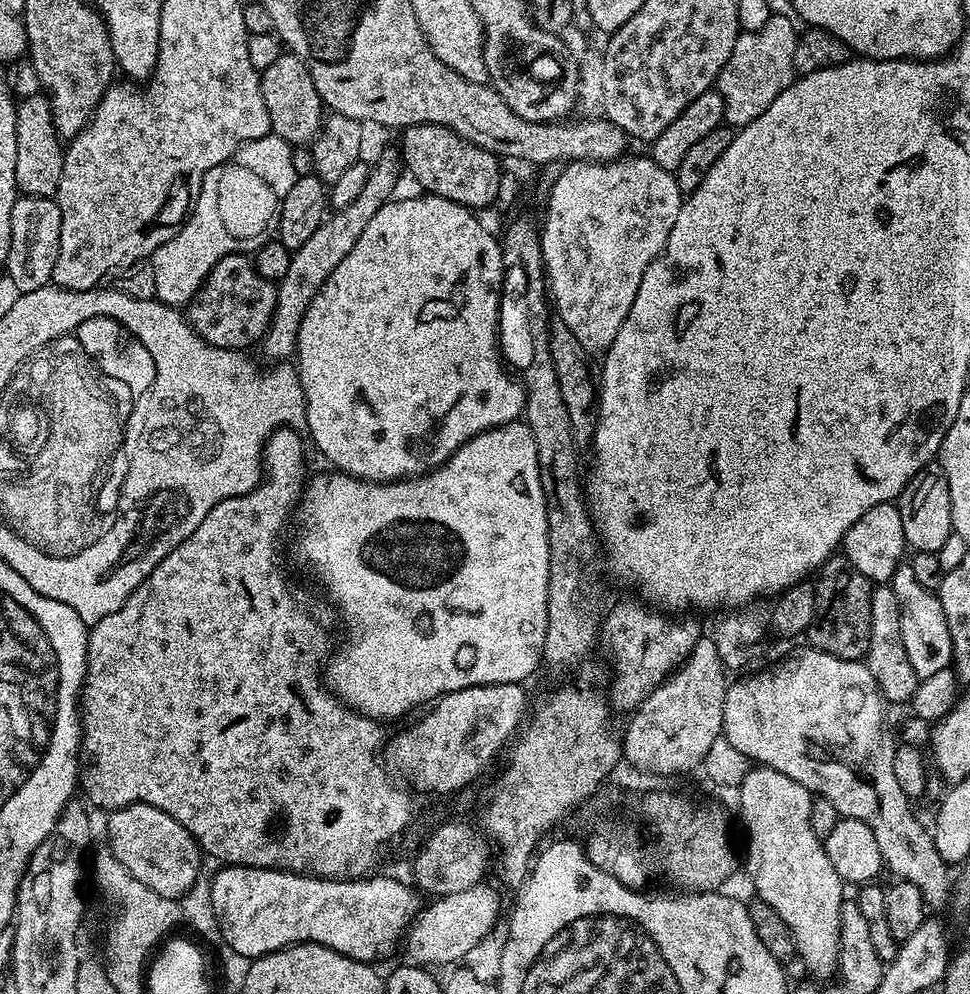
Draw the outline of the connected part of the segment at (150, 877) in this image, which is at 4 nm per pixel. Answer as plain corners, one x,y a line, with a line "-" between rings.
126,804
115,809
111,815
107,847
134,878
154,894
172,900
179,901
183,892
191,890
200,872
202,853
195,838
177,820
158,810
155,804

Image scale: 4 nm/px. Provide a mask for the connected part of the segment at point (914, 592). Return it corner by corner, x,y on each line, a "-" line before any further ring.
901,563
893,574
890,587
898,594
898,610
902,622
902,646
906,646
906,658
910,658
910,666
914,666
914,674
920,680
930,678
930,674
938,674
938,670
946,670
952,662
950,646
950,630
946,630
946,614
942,614
942,602
936,592
926,590
926,586
918,586
918,578
914,578
911,563

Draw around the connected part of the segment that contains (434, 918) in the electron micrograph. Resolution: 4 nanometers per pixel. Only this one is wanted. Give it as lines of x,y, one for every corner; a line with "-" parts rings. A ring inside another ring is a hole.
481,882
470,886
470,890
458,890
458,894
433,899
432,905
423,907
408,925
408,931
402,937
403,959
417,966
459,965
463,961
460,959
470,955
476,943
486,939
500,920
501,889
496,888
491,888
488,882

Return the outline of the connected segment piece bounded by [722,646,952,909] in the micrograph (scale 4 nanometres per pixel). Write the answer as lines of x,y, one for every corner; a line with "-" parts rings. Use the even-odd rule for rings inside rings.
811,646
805,649
757,676
733,679
729,683
722,710
723,739
728,740
734,750
742,750
749,761
778,770
786,774
786,778
794,778
794,782
809,792
829,800
841,817
866,822
878,841
884,868
892,871
893,877
918,886
929,909
946,907
952,892
952,880
948,877
950,866
935,850
931,831
927,827
924,829
912,813
913,801
902,794
902,786
898,786
894,775
896,744
893,733
892,736
888,733
888,716
884,713
886,701
874,682
874,674
870,674
867,663
859,660
834,658
834,654
819,652

